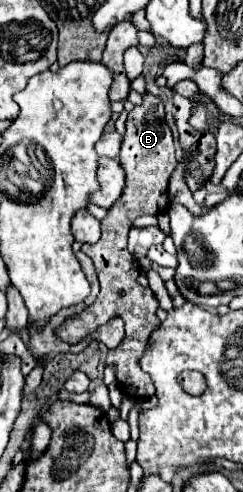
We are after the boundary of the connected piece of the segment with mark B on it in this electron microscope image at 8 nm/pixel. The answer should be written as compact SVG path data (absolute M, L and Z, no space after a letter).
M143 96L143 104L135 106L133 112L129 112L127 118L127 132L123 134L121 142L121 154L119 164L125 170L125 192L121 194L121 200L113 204L113 208L107 210L107 216L101 220L103 234L97 244L83 244L81 250L93 260L99 282L101 282L101 294L97 300L83 308L83 312L67 318L59 330L55 332L63 342L79 342L85 338L91 330L95 330L105 320L111 320L113 316L121 316L125 320L125 332L127 336L123 342L109 350L105 358L105 366L115 366L117 382L125 388L127 396L133 400L145 400L155 394L153 382L149 374L145 374L139 368L137 356L141 356L149 334L159 326L159 320L155 316L155 310L159 308L159 302L153 298L149 288L143 288L137 284L139 276L139 264L133 258L133 254L127 250L127 232L133 226L133 220L143 214L159 214L167 210L169 206L169 178L175 170L175 150L173 150L173 138L171 130L165 122L165 110L157 96Z

